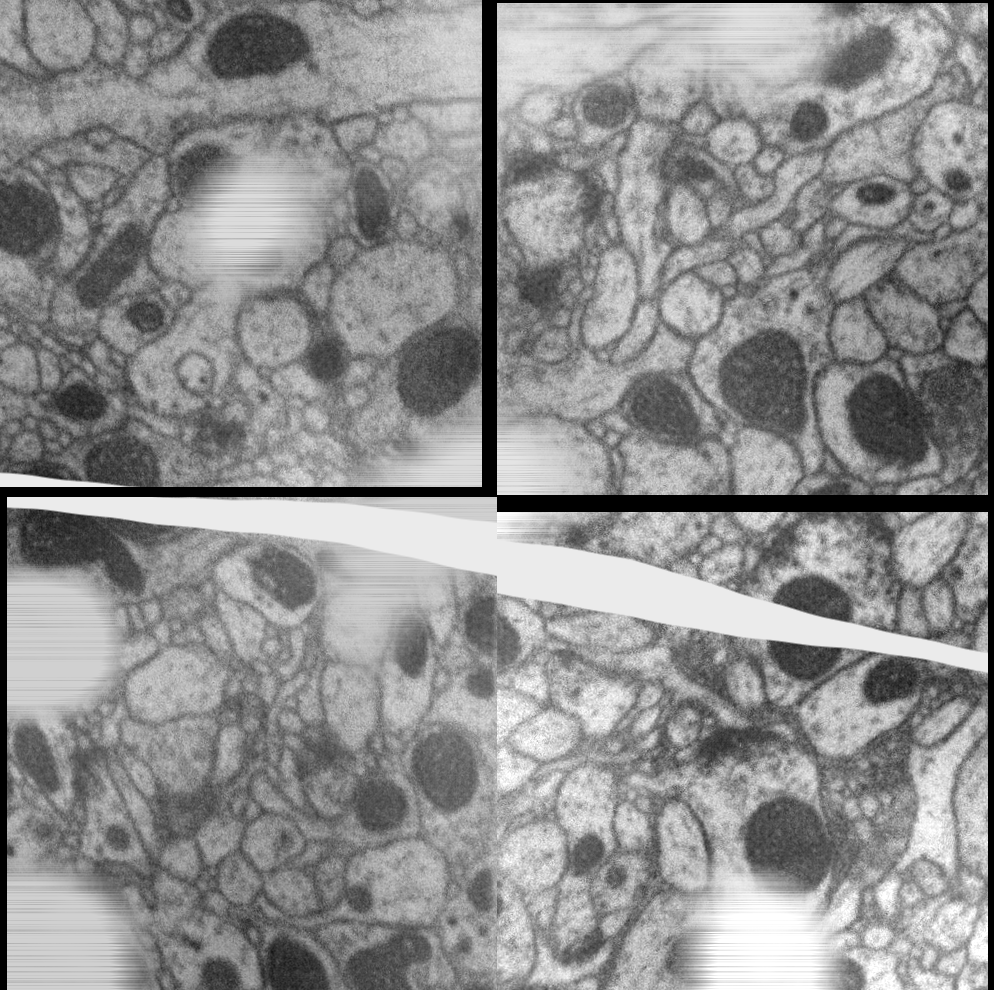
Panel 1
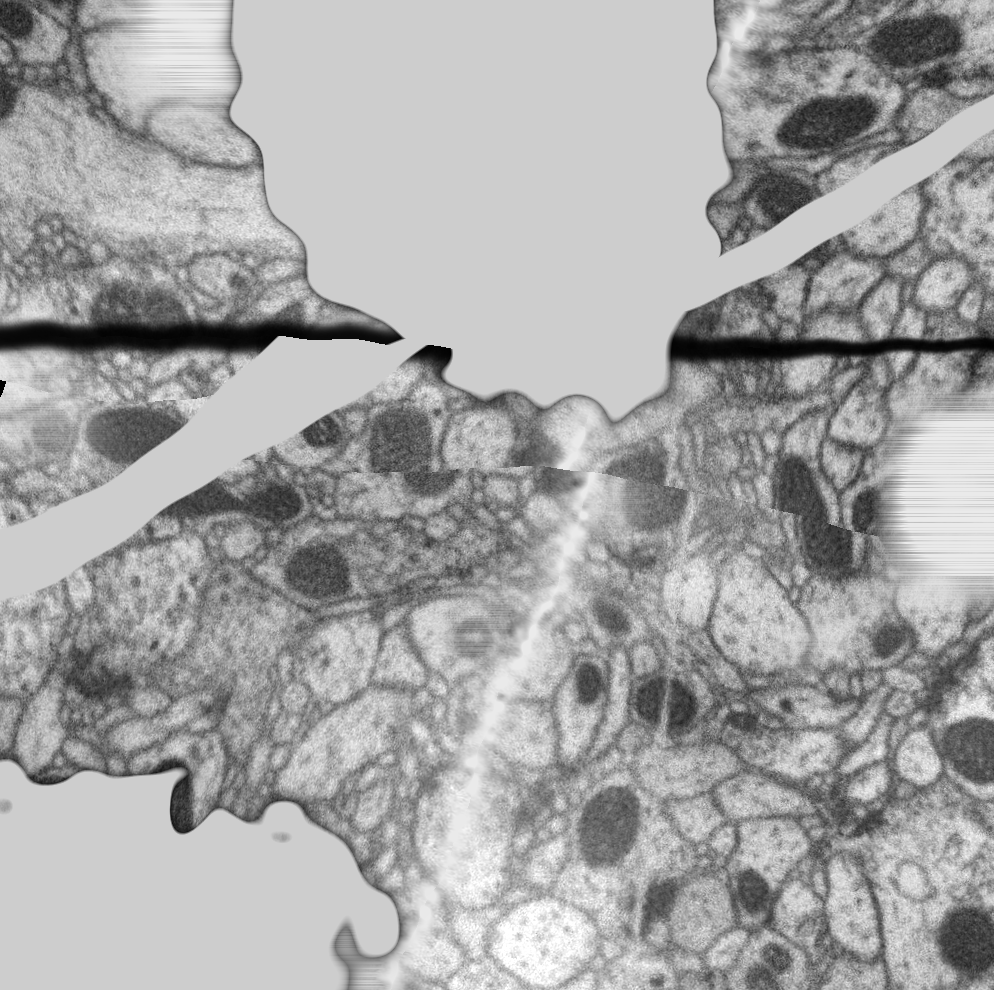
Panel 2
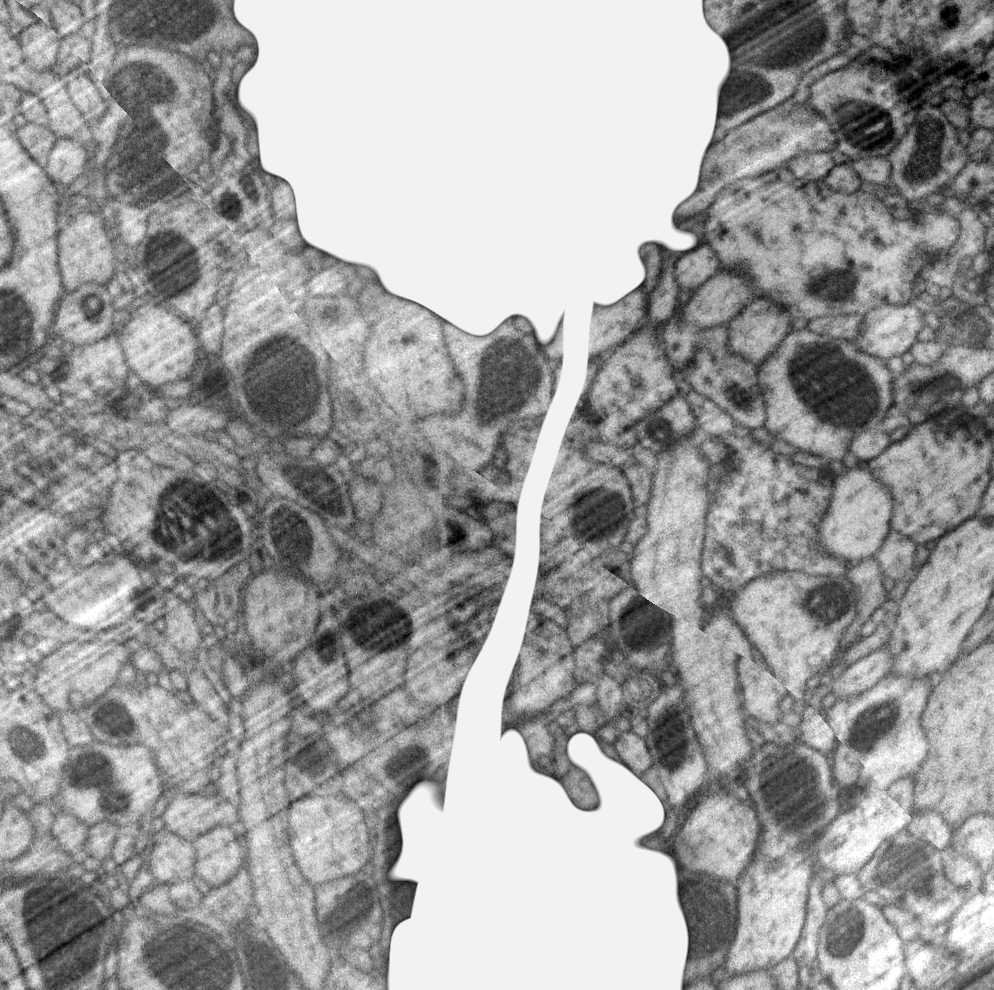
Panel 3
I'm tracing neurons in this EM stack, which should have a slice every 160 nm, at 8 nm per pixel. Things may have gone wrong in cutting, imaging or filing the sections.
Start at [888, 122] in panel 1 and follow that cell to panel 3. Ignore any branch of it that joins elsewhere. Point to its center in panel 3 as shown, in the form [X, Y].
[765, 144]

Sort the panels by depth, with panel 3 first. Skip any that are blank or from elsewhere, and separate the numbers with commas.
3, 1, 2

